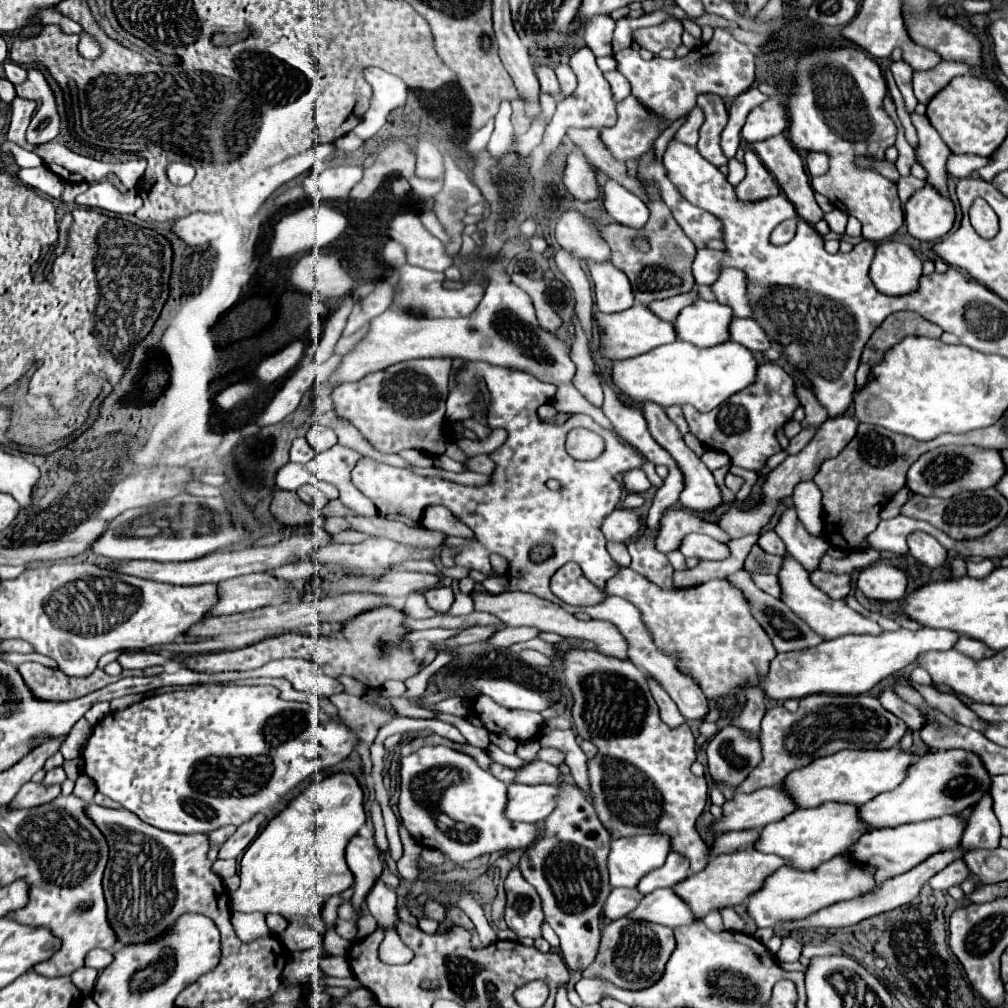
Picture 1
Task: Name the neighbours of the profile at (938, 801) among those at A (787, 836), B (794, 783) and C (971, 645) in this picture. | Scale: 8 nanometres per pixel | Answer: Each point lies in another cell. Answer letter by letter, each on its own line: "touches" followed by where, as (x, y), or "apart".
A: touches (861, 818)
B: touches (893, 788)
C: apart

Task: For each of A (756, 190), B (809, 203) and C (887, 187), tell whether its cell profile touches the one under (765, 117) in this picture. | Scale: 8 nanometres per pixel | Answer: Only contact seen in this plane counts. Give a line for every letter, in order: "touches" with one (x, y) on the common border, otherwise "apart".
A: touches (746, 140)
B: touches (768, 138)
C: touches (787, 114)

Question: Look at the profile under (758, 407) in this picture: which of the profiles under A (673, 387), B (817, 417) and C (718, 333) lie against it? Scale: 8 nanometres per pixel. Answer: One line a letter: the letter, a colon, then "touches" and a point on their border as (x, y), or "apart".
A: touches (725, 400)
B: touches (796, 396)
C: apart

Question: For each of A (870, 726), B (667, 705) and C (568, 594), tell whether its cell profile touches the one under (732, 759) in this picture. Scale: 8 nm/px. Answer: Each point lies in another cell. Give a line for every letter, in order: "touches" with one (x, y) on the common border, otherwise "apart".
A: touches (754, 767)
B: apart
C: touches (744, 730)

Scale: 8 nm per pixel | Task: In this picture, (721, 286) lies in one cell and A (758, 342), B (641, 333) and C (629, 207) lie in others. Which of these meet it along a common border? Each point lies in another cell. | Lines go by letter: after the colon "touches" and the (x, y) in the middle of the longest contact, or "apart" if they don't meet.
A: touches (742, 317)
B: apart
C: apart

